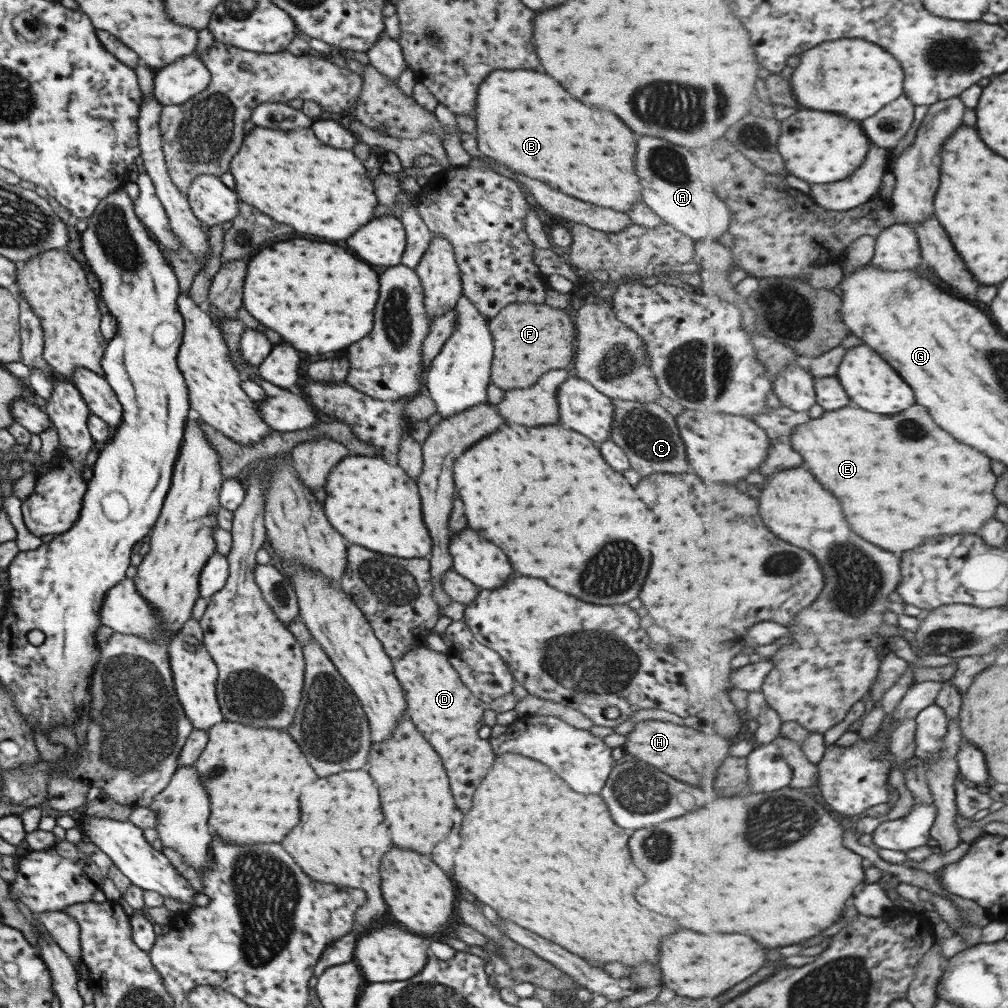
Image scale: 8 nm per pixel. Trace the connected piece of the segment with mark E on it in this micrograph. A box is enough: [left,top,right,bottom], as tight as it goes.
[793,404,1001,550]

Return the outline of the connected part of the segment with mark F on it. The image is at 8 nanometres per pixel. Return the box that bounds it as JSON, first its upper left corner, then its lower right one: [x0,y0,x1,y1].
[489,302,574,390]

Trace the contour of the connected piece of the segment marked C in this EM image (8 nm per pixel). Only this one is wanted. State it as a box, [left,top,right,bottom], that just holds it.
[610,399,692,476]

